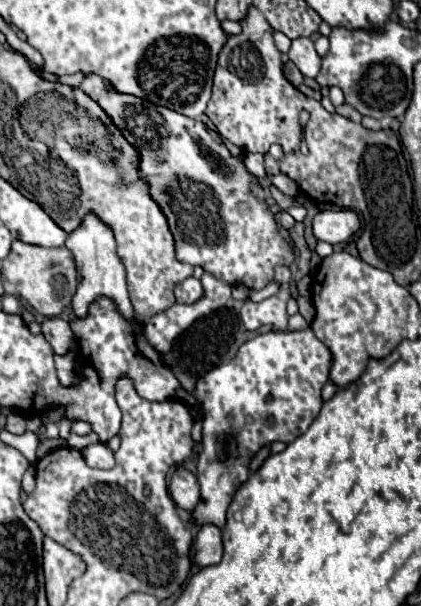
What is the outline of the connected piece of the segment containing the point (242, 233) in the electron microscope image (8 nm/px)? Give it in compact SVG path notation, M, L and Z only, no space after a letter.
M90 74L82 80L80 86L114 122L122 136L138 150L140 154L140 178L148 186L152 200L164 210L168 226L176 242L176 258L180 262L202 266L204 272L224 278L230 286L244 284L248 288L264 288L274 278L276 266L290 266L296 258L294 248L278 230L274 214L268 210L268 204L260 198L260 184L252 176L244 162L228 152L218 132L212 132L204 122L182 116L174 110L154 106L148 100L140 100L130 94L116 92L106 80L96 74Z

